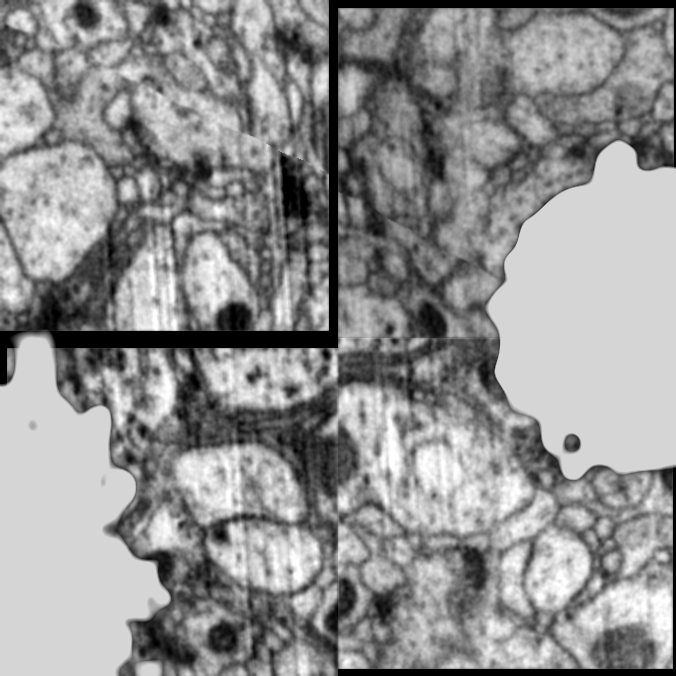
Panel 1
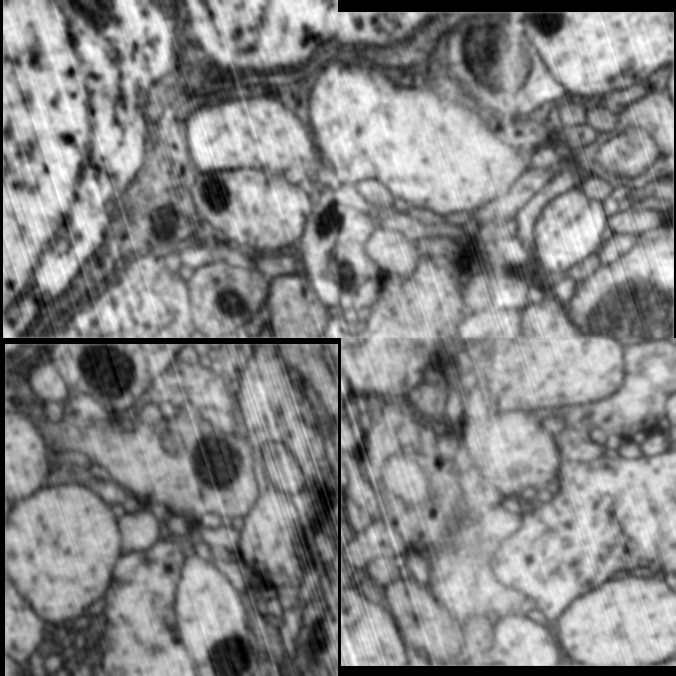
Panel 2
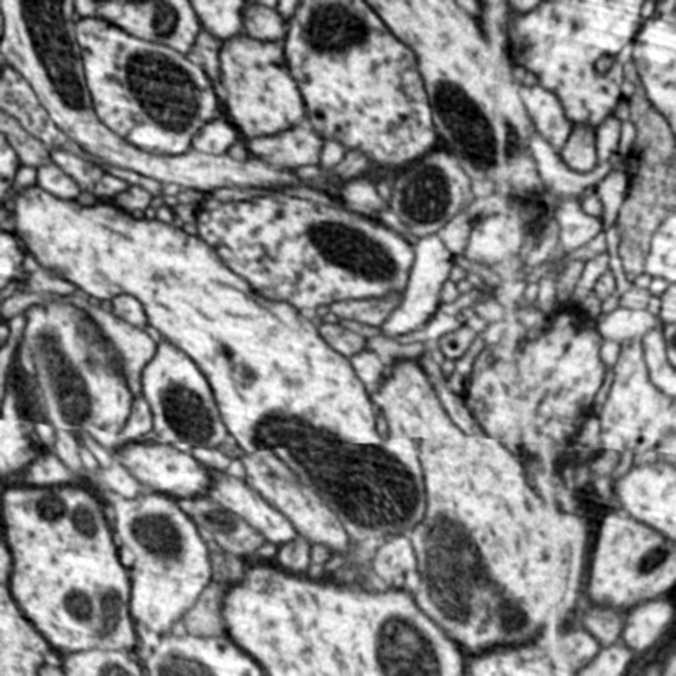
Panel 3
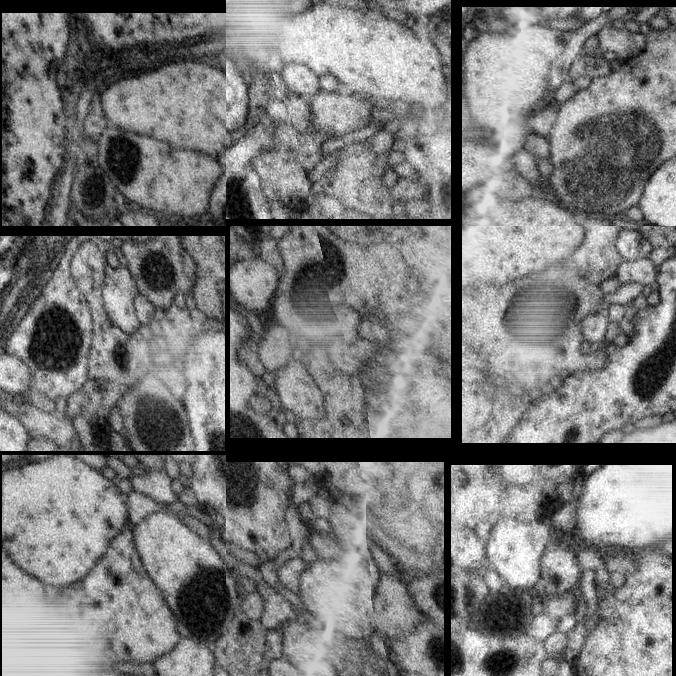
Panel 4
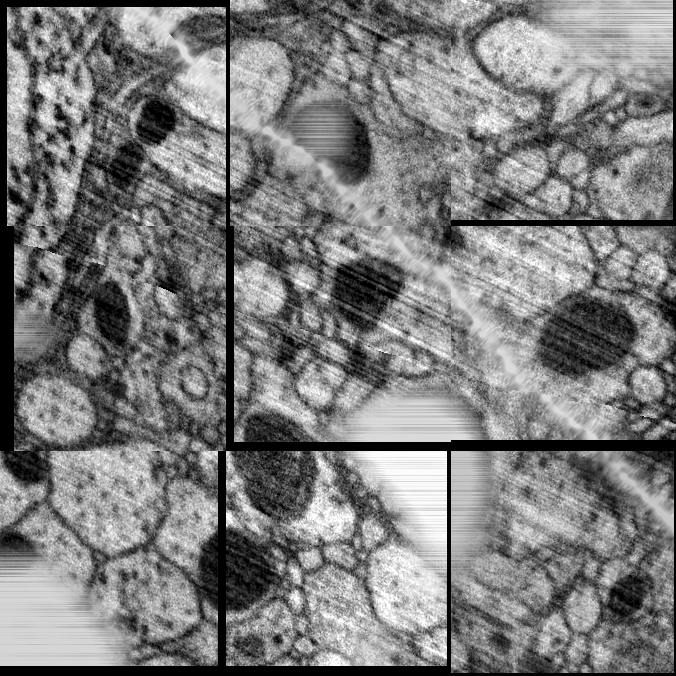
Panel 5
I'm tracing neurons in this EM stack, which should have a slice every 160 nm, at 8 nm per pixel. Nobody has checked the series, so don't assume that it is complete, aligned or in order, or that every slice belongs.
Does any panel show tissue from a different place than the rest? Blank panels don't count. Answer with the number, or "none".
3

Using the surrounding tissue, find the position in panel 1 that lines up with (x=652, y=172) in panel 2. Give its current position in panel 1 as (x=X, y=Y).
(x=648, y=501)

